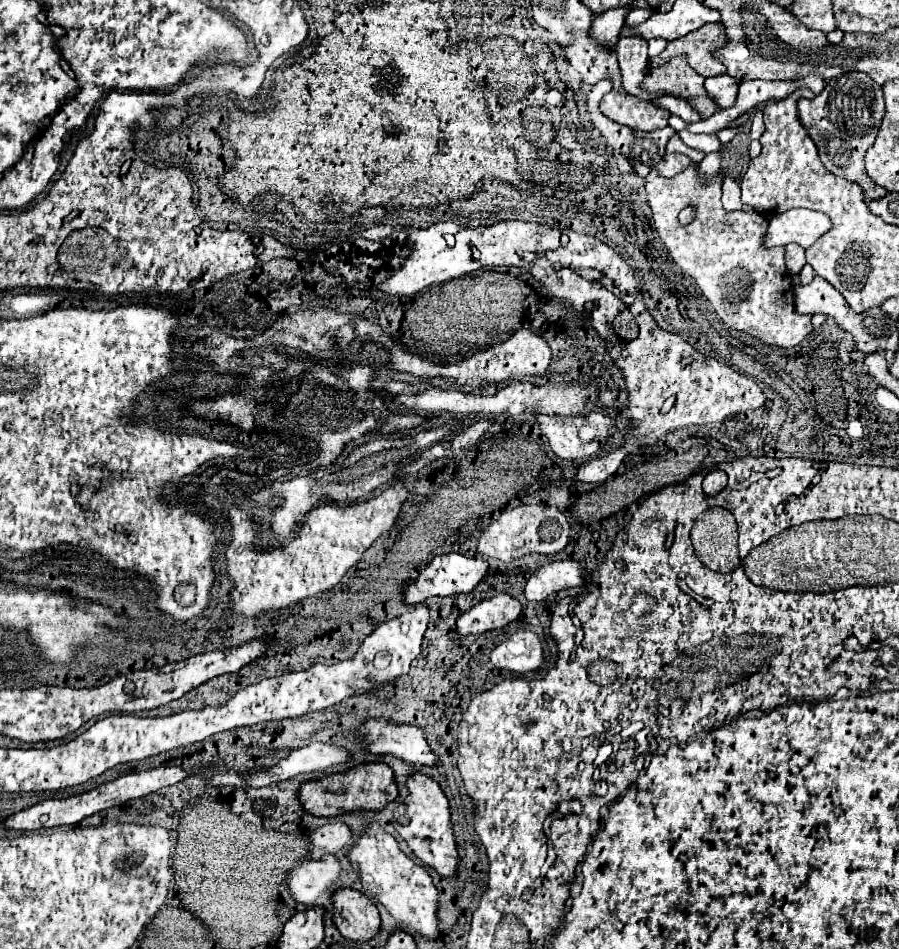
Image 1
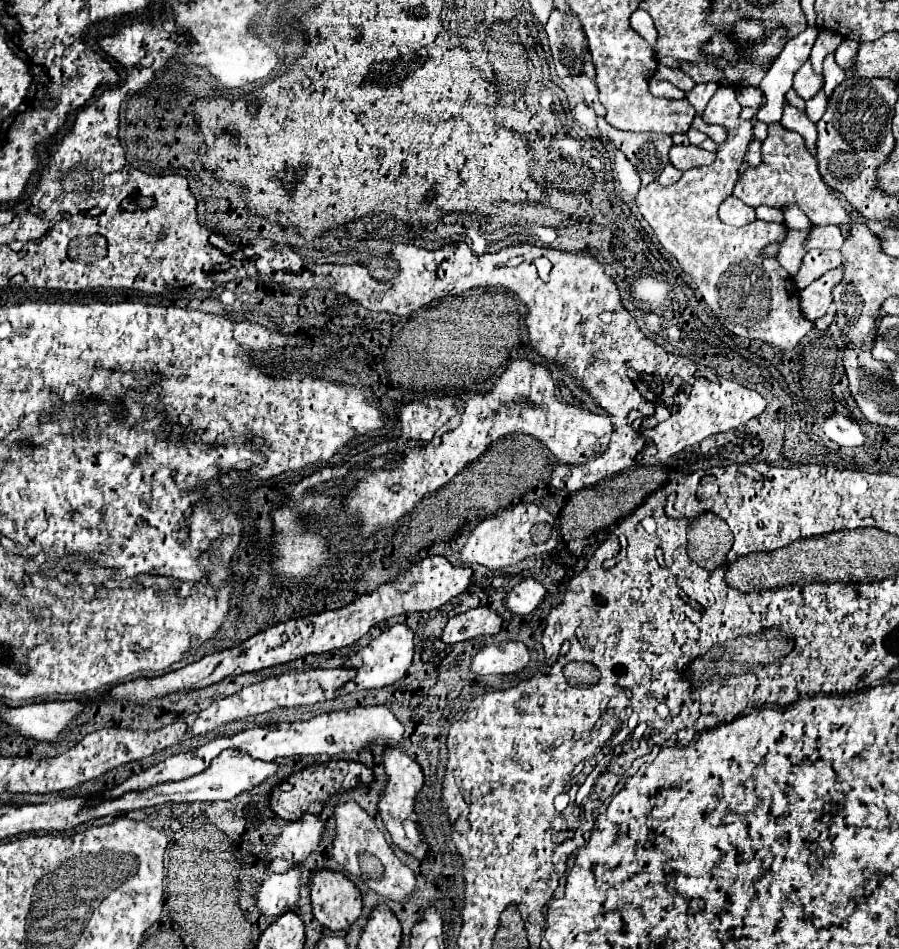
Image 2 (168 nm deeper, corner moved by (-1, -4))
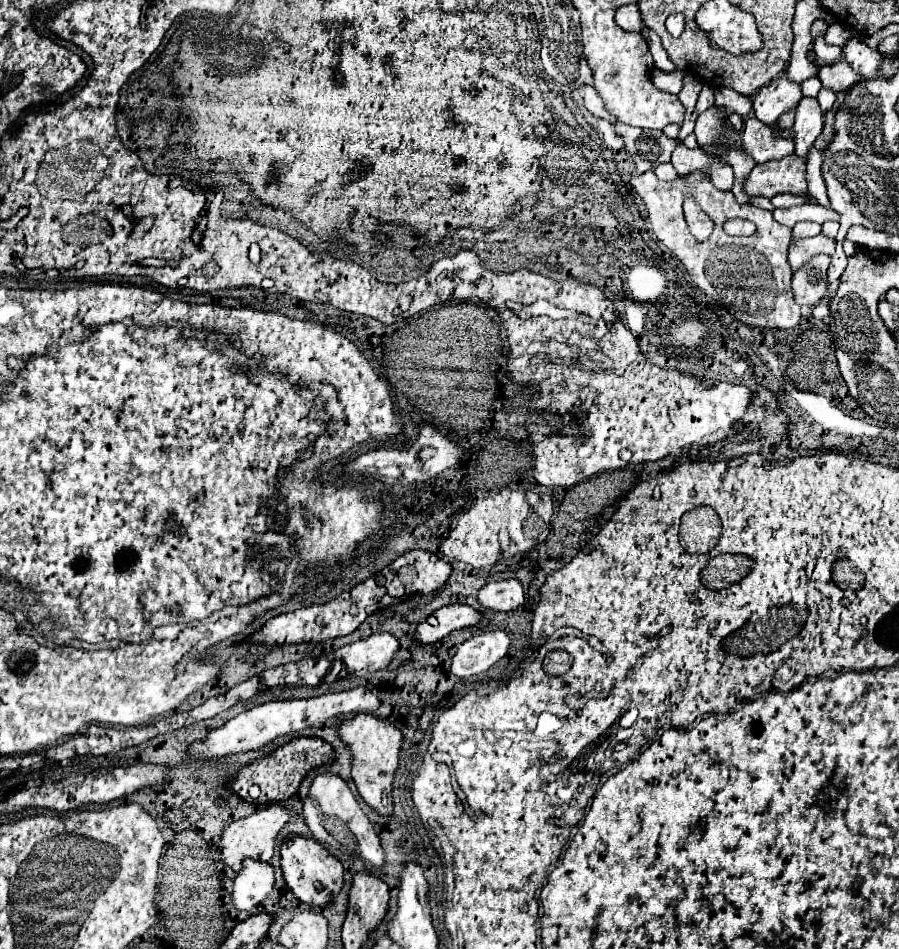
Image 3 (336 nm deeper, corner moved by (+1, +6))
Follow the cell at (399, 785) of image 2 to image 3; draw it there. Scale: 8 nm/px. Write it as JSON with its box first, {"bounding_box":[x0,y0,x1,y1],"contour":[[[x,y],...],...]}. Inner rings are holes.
{"bounding_box":[336,713,402,817],"contour":[[[360,713],[344,723],[338,725],[336,735],[352,753],[352,781],[358,787],[360,797],[380,815],[390,817],[394,803],[392,803],[392,779],[398,767],[398,755],[402,745],[402,733],[390,721],[380,719],[370,713]]]}

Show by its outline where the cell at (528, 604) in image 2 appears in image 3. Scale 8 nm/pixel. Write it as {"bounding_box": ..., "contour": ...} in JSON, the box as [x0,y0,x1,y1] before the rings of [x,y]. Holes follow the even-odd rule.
{"bounding_box":[478,581,524,611],"contour":[[[490,581],[478,591],[478,601],[492,611],[512,611],[524,603],[524,589],[520,581]]]}

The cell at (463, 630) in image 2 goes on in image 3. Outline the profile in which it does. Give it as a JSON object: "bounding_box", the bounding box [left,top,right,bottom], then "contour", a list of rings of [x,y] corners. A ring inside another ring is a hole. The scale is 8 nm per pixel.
{"bounding_box":[414,605,482,645],"contour":[[[448,605],[448,607],[442,607],[442,609],[434,611],[424,623],[416,625],[414,641],[422,643],[422,645],[436,643],[442,637],[446,637],[448,633],[456,631],[456,629],[476,625],[480,621],[480,617],[482,615],[476,609],[472,609],[470,605]]]}

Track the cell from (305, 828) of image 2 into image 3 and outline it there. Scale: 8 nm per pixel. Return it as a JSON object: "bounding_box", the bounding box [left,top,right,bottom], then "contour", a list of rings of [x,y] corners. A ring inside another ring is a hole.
{"bounding_box":[218,805,290,873],"contour":[[[268,805],[266,809],[258,811],[258,813],[252,813],[250,817],[244,817],[244,819],[238,819],[238,821],[232,821],[228,823],[222,833],[220,833],[220,845],[218,845],[218,851],[220,851],[220,859],[230,867],[234,869],[236,873],[242,869],[242,859],[244,857],[252,857],[252,859],[258,859],[262,863],[270,861],[272,857],[272,849],[274,849],[274,843],[276,843],[276,835],[278,831],[290,821],[290,813],[288,809],[284,809],[282,805]]]}

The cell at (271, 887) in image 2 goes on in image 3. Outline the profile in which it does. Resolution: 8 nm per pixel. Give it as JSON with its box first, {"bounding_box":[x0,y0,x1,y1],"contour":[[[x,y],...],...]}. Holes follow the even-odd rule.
{"bounding_box":[230,859,274,911],"contour":[[[246,859],[242,863],[244,867],[236,875],[230,895],[234,909],[250,911],[270,895],[274,887],[274,869],[268,863],[260,863],[254,859]]]}

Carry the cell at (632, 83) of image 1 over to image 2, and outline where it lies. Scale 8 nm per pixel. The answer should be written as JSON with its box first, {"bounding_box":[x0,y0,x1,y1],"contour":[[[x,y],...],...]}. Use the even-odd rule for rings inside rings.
{"bounding_box":[594,85,814,417],"contour":[[[720,85],[702,115],[706,123],[724,125],[728,129],[726,145],[717,145],[716,161],[684,171],[682,179],[670,187],[662,187],[657,181],[641,187],[636,195],[636,205],[620,219],[620,229],[614,229],[614,255],[606,257],[606,253],[594,253],[604,259],[602,265],[606,267],[606,273],[620,285],[622,305],[638,321],[638,327],[646,337],[658,341],[658,345],[666,351],[670,351],[670,343],[674,343],[674,355],[684,355],[696,365],[710,367],[722,375],[720,381],[696,378],[693,374],[682,379],[691,385],[691,393],[687,397],[679,391],[673,397],[678,405],[677,413],[686,413],[694,407],[698,417],[702,403],[712,405],[714,399],[724,403],[728,411],[728,403],[732,403],[734,393],[738,397],[738,405],[744,405],[742,411],[746,415],[746,387],[756,389],[760,395],[764,393],[764,369],[768,369],[768,359],[772,359],[778,351],[786,357],[798,353],[800,341],[814,329],[814,323],[806,321],[800,313],[800,297],[796,297],[794,283],[792,279],[788,281],[786,269],[776,259],[762,255],[764,245],[784,239],[782,225],[756,219],[744,227],[730,227],[718,219],[718,207],[732,193],[738,169],[752,139],[752,123],[740,119],[740,109],[736,91]]]}

